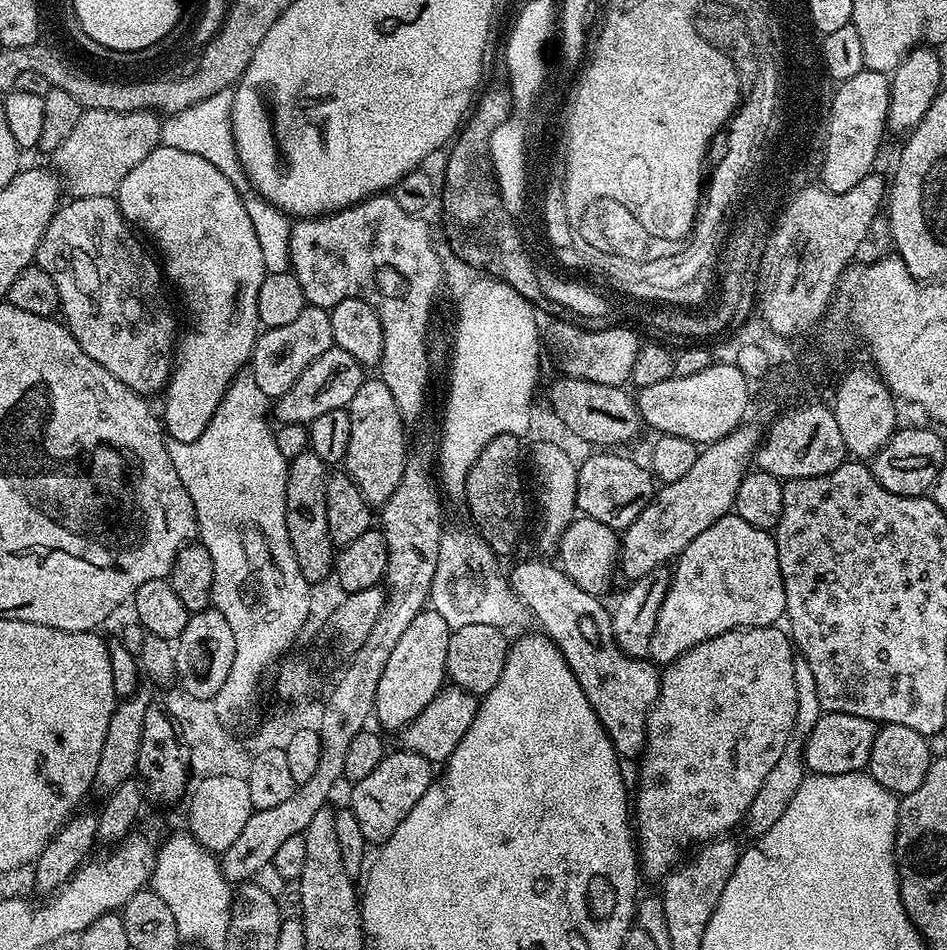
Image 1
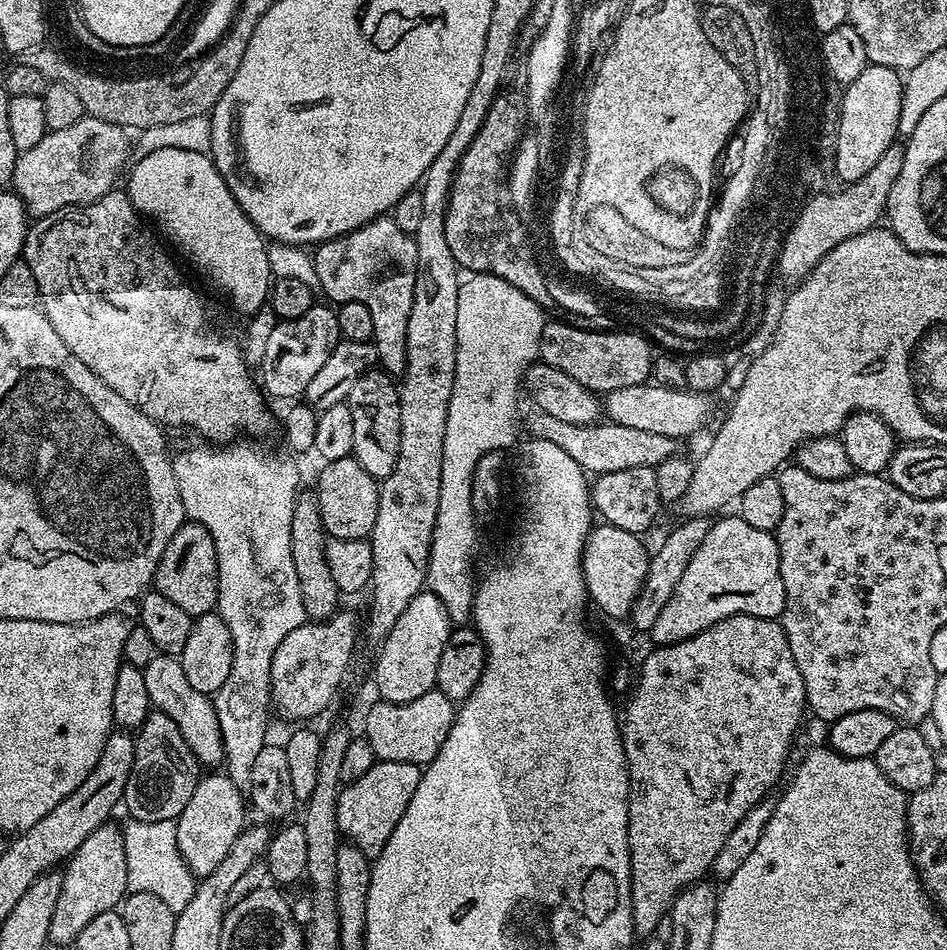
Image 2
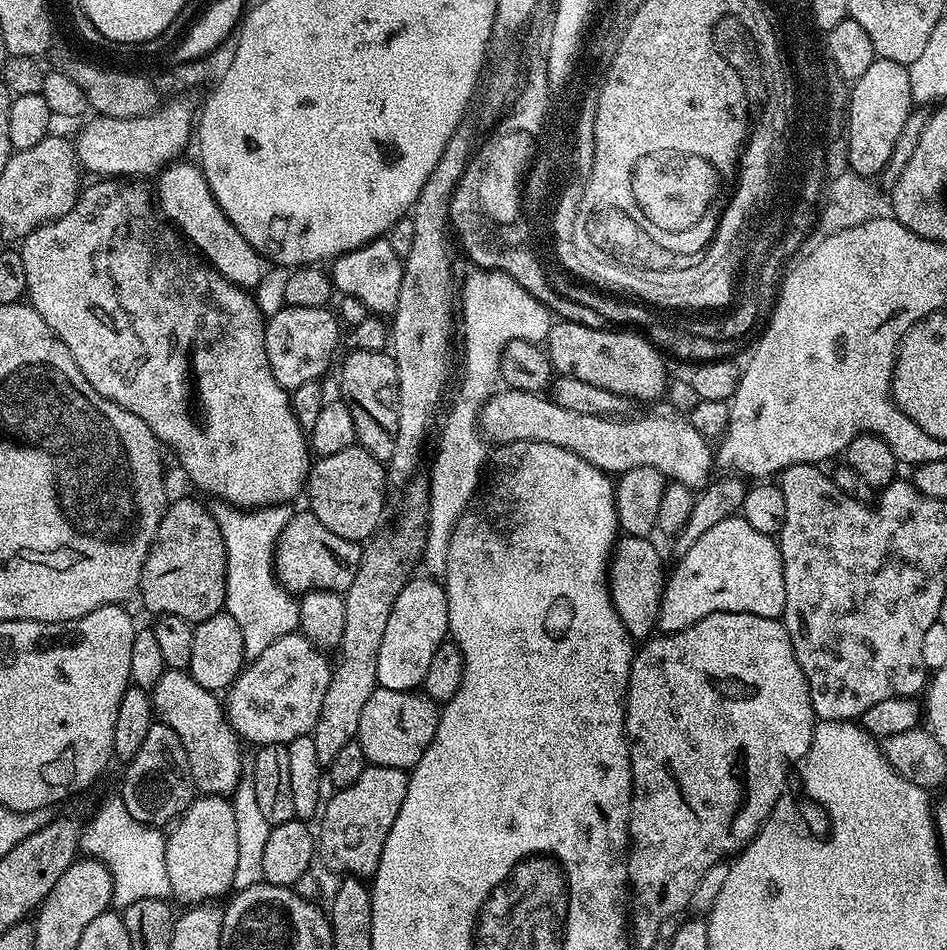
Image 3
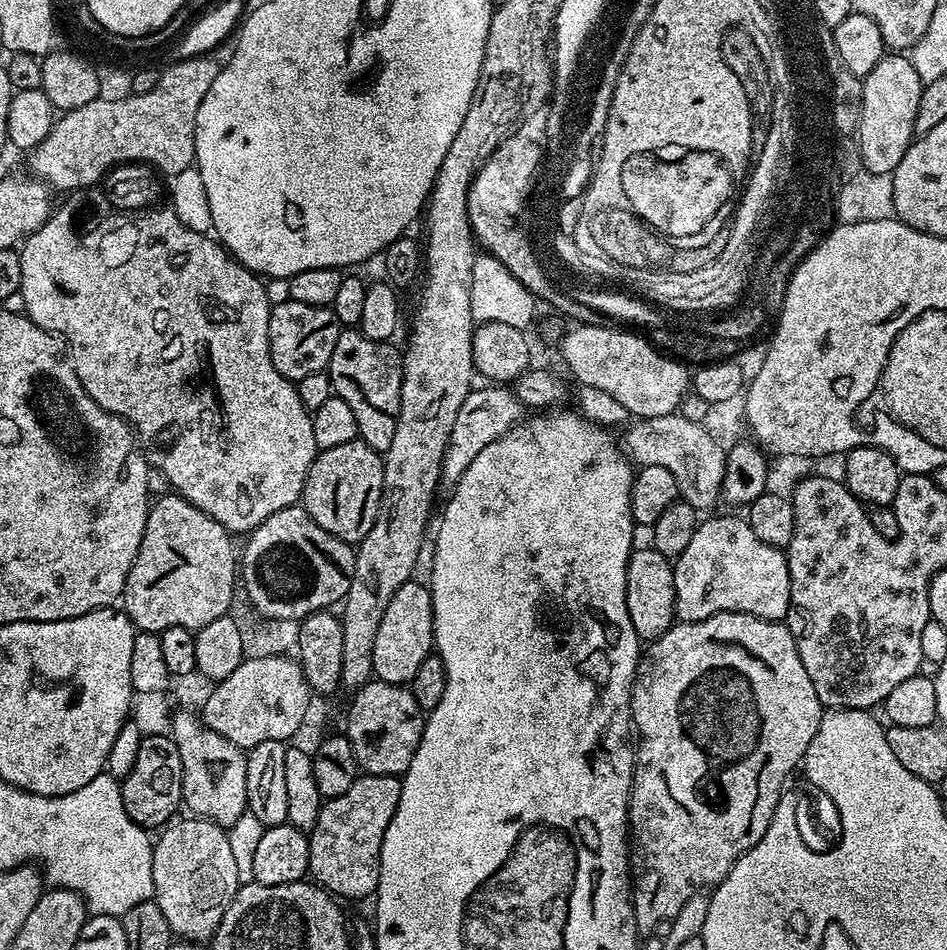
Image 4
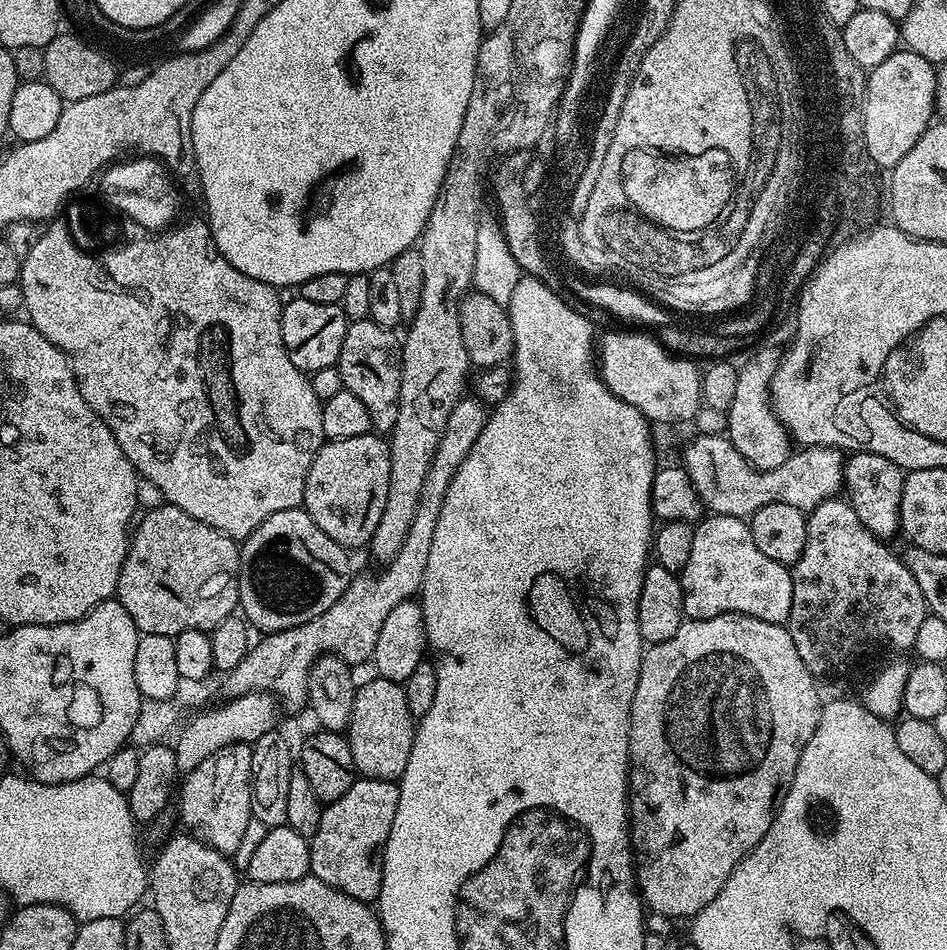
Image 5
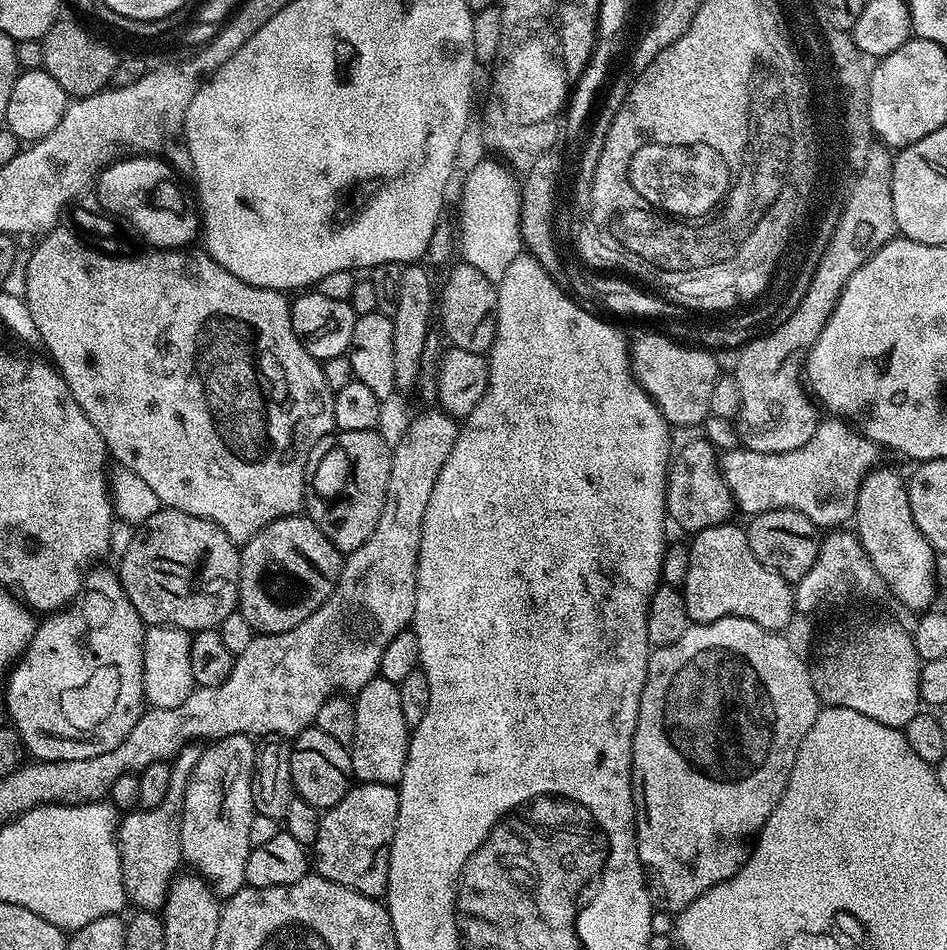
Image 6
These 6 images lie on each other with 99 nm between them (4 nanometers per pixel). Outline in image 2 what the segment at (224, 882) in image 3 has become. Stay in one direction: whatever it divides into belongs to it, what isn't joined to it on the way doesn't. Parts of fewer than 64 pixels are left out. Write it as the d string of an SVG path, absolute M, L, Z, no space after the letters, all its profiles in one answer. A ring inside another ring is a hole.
M227 774L205 775L200 779L194 794L190 794L190 802L186 802L186 810L182 810L175 821L178 850L193 877L203 878L218 870L230 846L234 846L234 838L238 838L240 831L246 827L244 804L246 808L245 793L240 791Z

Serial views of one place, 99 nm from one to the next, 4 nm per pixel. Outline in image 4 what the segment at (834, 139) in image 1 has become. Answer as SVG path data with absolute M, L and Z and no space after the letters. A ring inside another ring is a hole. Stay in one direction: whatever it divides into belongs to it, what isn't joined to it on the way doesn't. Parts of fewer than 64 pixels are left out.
M888 54L862 80L860 99L859 146L863 171L887 177L902 162L902 154L914 139L914 114L918 114L918 98L924 84L904 54Z

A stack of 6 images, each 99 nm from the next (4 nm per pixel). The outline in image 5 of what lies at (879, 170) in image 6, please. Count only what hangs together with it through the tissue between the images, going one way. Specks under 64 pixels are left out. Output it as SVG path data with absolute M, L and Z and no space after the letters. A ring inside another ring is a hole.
M764 348L756 352L745 364L739 365L738 387L734 393L734 402L728 407L728 441L750 462L752 468L760 472L774 470L786 462L786 458L794 451L794 441L788 435L788 429L776 416L772 409L772 379L780 365L781 353L772 348Z

